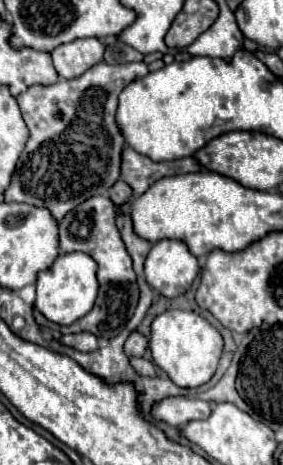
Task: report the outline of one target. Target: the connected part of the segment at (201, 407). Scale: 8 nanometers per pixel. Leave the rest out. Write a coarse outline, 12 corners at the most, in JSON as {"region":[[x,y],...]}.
{"region":[[165,398],[153,416],[171,426],[207,420],[215,404]]}

